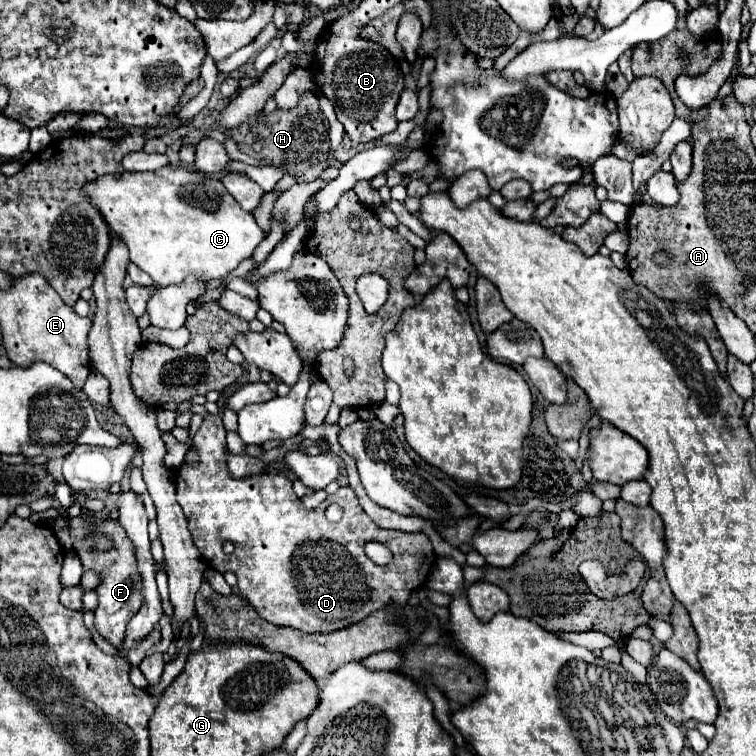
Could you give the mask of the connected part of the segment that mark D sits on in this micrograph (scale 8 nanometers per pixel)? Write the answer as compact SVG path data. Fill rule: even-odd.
M218 414L202 416L202 426L192 436L192 448L198 454L198 464L192 466L184 462L182 466L178 466L174 470L174 484L178 504L184 510L194 544L216 572L236 574L240 596L246 598L266 622L274 626L290 626L308 634L326 634L348 628L368 618L376 610L386 608L388 604L406 606L410 592L426 582L436 560L428 536L422 532L408 534L400 530L378 528L360 508L358 498L350 486L340 488L318 508L308 510L294 494L292 480L280 472L269 471L248 478L234 478L226 466L226 428ZM332 502L336 502L344 510L338 522L328 522L324 516L326 506ZM226 540L236 546L230 556L222 552L222 542ZM366 542L386 544L392 552L392 562L386 566L376 566L364 552Z

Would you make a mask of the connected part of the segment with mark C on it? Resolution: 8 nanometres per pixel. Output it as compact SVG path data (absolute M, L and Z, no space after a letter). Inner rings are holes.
M164 166L154 172L122 172L106 174L84 188L88 200L100 208L100 216L110 228L110 234L120 238L130 252L130 260L144 270L158 288L180 284L186 276L204 280L228 276L244 258L250 258L254 248L264 240L254 216L244 212L228 190L216 178L204 178L184 166Z

